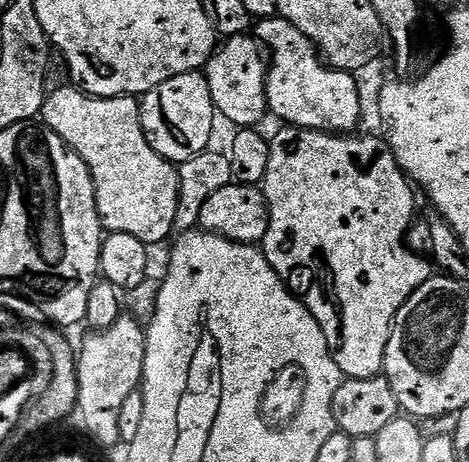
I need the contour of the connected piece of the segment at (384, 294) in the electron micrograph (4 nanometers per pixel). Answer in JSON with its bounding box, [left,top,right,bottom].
[261,126,433,380]

